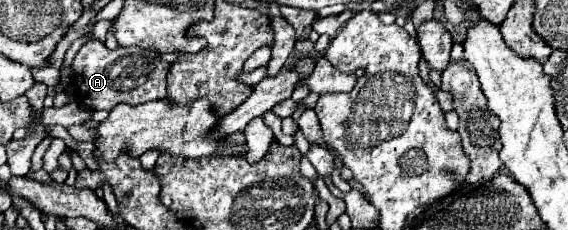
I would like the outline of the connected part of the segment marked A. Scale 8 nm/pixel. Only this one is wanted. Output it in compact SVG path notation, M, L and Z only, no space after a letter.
M89 40L81 46L73 60L75 88L79 100L89 110L111 110L119 102L129 106L137 106L149 100L165 98L165 76L169 70L169 62L163 62L155 56L153 50L141 48L117 48L107 50L107 46L99 40Z

